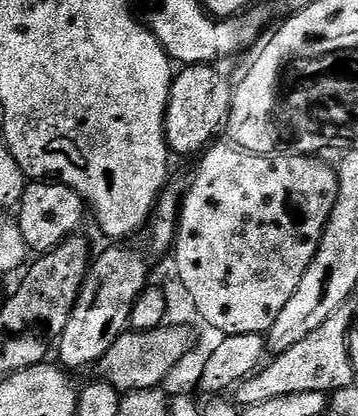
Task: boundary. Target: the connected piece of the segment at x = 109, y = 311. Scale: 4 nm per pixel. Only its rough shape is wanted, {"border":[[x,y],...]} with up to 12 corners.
{"border":[[107,246],[57,341],[64,369],[98,365],[148,287],[135,248]]}

